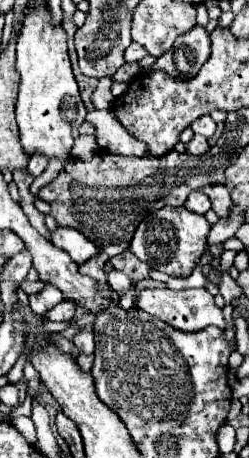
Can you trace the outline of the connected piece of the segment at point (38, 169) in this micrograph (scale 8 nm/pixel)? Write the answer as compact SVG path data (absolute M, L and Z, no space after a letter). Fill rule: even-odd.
M36 153L30 157L27 170L33 177L39 176L48 166L48 160L41 154Z

